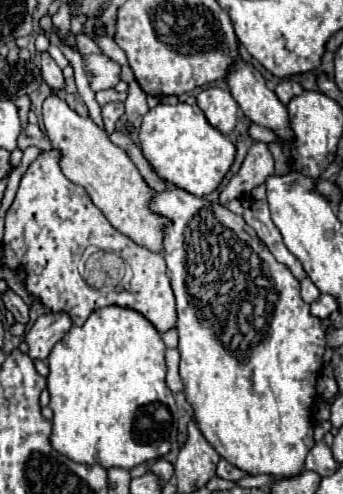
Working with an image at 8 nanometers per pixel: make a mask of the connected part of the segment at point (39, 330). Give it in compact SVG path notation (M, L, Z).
M48 313L38 317L24 337L30 359L44 361L50 355L52 347L62 339L62 335L66 335L70 327L72 327L72 321L70 321L70 315L66 313Z

